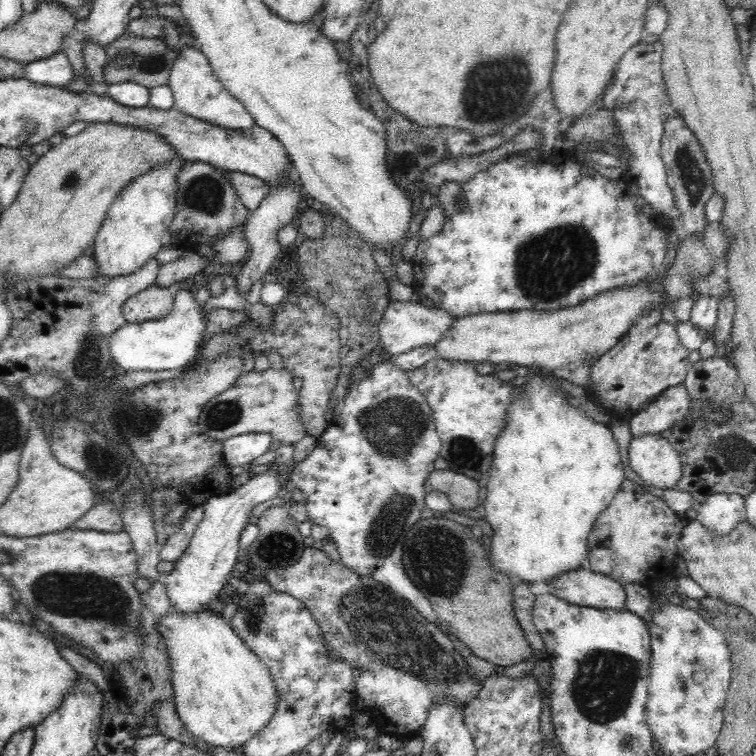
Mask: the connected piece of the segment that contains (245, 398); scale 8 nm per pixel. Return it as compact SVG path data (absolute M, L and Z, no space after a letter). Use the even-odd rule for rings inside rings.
M268 367L264 371L252 370L246 376L238 376L230 388L215 396L199 416L199 432L214 440L226 440L233 436L246 433L266 433L280 444L294 444L307 435L306 427L302 424L298 404L298 381L291 372L284 369Z

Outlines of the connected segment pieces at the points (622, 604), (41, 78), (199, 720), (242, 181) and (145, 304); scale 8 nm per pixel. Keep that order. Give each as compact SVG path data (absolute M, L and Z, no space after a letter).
M589 569L574 570L550 582L550 593L572 605L626 611L626 590L616 580Z
M62 50L56 55L25 64L25 79L38 85L65 87L74 76L67 55Z
M172 608L165 614L164 622L158 629L162 631L170 652L175 709L192 736L214 747L237 750L272 720L278 693L270 671L219 613L202 611L188 616Z
M221 170L228 183L234 187L234 193L248 212L256 210L269 195L272 186L268 182L245 173Z
M152 285L123 304L123 316L126 323L160 320L172 312L173 300L173 292Z

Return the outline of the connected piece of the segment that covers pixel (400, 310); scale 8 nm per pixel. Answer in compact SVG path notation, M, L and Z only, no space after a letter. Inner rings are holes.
M390 301L378 324L382 346L390 356L397 357L423 345L434 345L451 329L457 318L440 308L425 308L422 303Z

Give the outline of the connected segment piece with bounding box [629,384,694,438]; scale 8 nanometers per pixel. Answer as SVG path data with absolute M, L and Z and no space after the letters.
M684 384L667 388L645 409L630 420L631 436L655 434L669 429L676 420L690 418L694 414L694 401L688 397Z

